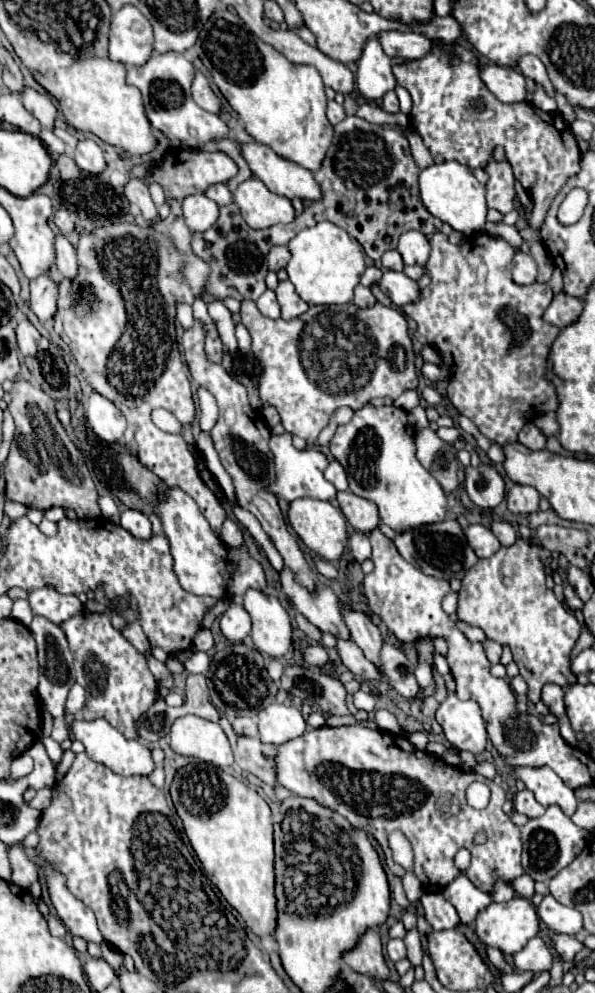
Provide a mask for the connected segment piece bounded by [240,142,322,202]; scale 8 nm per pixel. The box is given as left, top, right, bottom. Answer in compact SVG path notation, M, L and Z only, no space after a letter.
M260 142L240 144L240 154L248 162L252 174L266 184L268 190L286 198L302 198L302 200L318 200L322 196L318 182L312 172L280 158L268 146Z

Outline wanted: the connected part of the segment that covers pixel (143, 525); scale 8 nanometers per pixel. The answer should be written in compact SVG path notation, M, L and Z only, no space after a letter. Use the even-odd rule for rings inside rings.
M126 510L126 512L122 512L122 522L120 522L120 526L126 528L132 536L136 536L136 538L140 538L140 540L152 538L150 520L148 520L148 516L144 516L144 514L138 512L138 510Z

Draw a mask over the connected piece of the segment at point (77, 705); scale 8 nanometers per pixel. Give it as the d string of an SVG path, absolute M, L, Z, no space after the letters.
M74 684L66 700L66 714L78 714L82 708L84 708L84 688L80 684Z

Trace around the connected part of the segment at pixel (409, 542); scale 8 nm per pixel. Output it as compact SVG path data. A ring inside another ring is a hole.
M444 520L438 524L428 524L428 526L420 526L416 530L402 532L396 536L394 544L406 562L416 564L424 574L434 576L434 578L462 580L462 576L478 562L478 556L470 548L470 544L456 520Z

